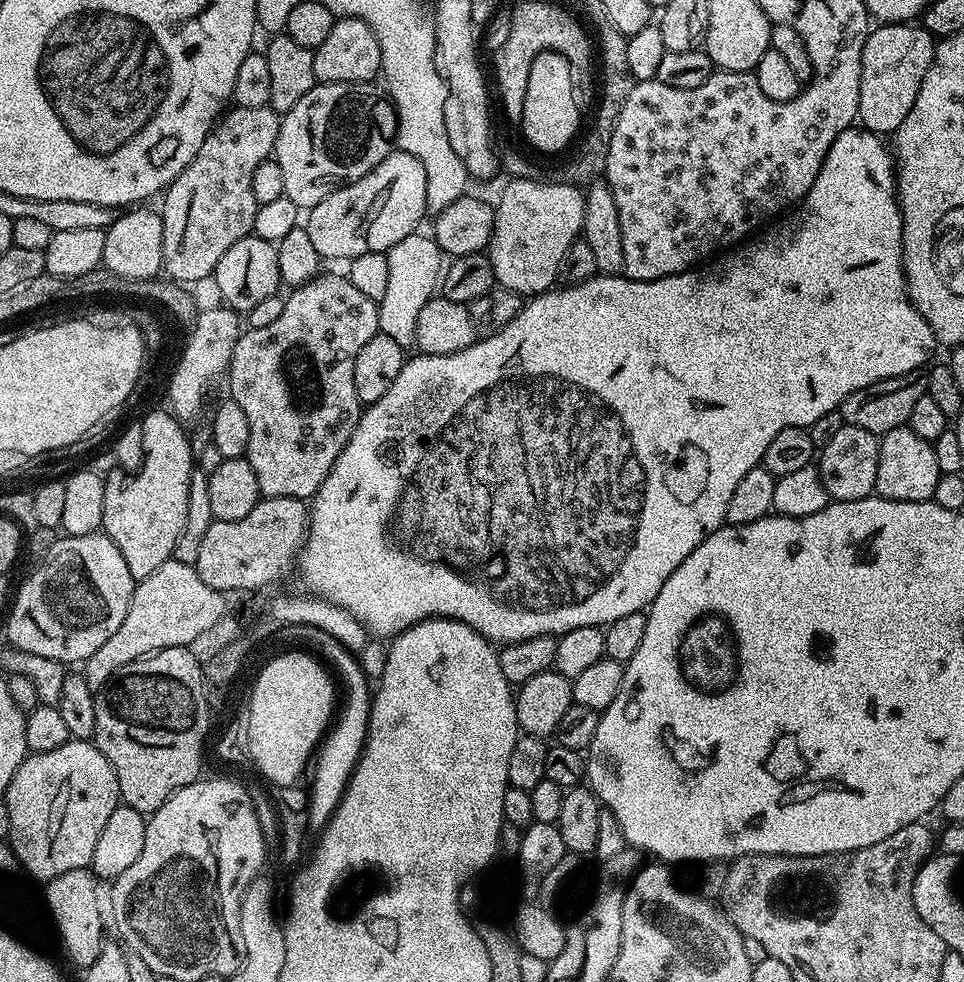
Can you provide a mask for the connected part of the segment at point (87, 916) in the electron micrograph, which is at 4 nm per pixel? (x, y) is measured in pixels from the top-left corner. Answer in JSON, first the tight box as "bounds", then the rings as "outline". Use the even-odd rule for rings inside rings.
{"bounds":[43,868,105,966],"outline":[[[88,868],[70,870],[66,874],[58,874],[53,880],[47,881],[43,885],[44,896],[48,899],[48,908],[52,911],[52,916],[56,919],[56,928],[60,931],[60,940],[64,943],[64,948],[77,960],[81,966],[94,963],[100,957],[100,949],[105,943],[104,920],[100,917],[100,904],[96,901],[96,884],[98,880]]]}

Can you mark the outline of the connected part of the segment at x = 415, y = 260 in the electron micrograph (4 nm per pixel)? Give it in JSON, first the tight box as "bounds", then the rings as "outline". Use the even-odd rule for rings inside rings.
{"bounds":[378,234,442,350],"outline":[[[413,234],[402,238],[393,248],[388,249],[390,275],[386,285],[386,294],[378,302],[380,309],[380,330],[398,346],[406,350],[411,349],[416,342],[416,323],[422,306],[430,302],[437,295],[438,285],[442,279],[442,253],[431,235],[420,236]]]}

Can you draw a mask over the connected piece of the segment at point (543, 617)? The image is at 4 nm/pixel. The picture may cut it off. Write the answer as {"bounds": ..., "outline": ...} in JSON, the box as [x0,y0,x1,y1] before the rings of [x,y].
{"bounds":[298,126,938,646],"outline":[[[853,126],[846,129],[838,138],[834,138],[834,146],[826,154],[822,162],[822,170],[818,170],[818,178],[814,178],[814,186],[800,201],[798,207],[791,213],[789,220],[781,219],[777,228],[772,228],[765,234],[764,240],[756,240],[753,244],[741,243],[731,250],[725,251],[724,256],[713,268],[701,267],[700,273],[696,270],[677,272],[675,276],[658,278],[657,280],[631,280],[623,274],[597,274],[586,282],[569,284],[567,286],[556,286],[538,296],[533,296],[521,307],[520,313],[502,330],[498,330],[492,336],[485,336],[477,339],[476,343],[466,346],[466,350],[458,350],[454,354],[434,354],[426,356],[416,354],[416,357],[405,359],[398,378],[394,378],[390,390],[378,398],[378,402],[367,405],[360,413],[360,421],[356,423],[354,434],[350,434],[350,442],[338,454],[334,466],[322,482],[322,486],[316,491],[315,496],[310,500],[310,511],[308,514],[308,534],[304,541],[304,547],[300,549],[298,557],[298,569],[304,584],[311,595],[328,600],[346,610],[373,637],[385,636],[391,638],[405,632],[410,626],[414,626],[423,620],[457,620],[466,626],[470,626],[478,634],[482,634],[493,645],[503,646],[506,644],[517,644],[526,638],[538,638],[539,636],[555,636],[557,638],[570,630],[578,630],[578,626],[594,626],[599,628],[618,622],[618,618],[626,618],[626,614],[644,612],[648,605],[658,598],[658,590],[666,586],[666,578],[690,558],[690,554],[702,541],[712,532],[717,532],[727,521],[726,506],[730,506],[730,498],[738,487],[738,482],[750,470],[754,470],[763,461],[766,454],[766,446],[770,441],[787,428],[807,428],[822,414],[830,414],[837,411],[840,403],[854,390],[862,390],[874,382],[882,382],[891,376],[901,376],[907,372],[914,372],[923,369],[929,363],[932,351],[938,348],[938,341],[926,318],[918,314],[918,310],[912,305],[908,298],[908,287],[904,277],[904,243],[902,242],[902,214],[896,198],[896,169],[894,167],[894,156],[883,144],[881,137],[875,132],[868,131],[863,126]]]}

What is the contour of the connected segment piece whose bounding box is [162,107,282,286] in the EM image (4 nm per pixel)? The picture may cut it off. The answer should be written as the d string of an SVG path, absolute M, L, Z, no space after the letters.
M237 108L225 111L220 119L212 125L206 142L194 154L190 166L178 174L174 183L169 184L163 193L164 208L162 215L162 258L164 259L163 275L178 284L191 286L200 278L213 275L218 261L234 242L253 235L256 226L256 209L258 199L252 189L256 180L256 171L264 164L264 159L273 155L280 129L281 113L273 108Z

